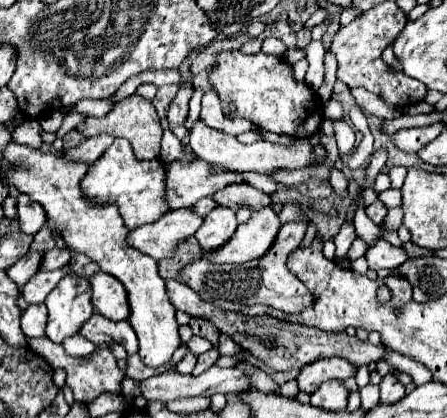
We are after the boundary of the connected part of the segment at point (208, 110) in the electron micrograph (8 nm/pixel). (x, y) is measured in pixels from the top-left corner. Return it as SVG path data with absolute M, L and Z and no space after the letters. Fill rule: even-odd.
M207 91L203 95L203 103L201 103L201 115L199 119L207 125L207 127L213 127L213 129L219 129L219 131L225 131L229 135L239 135L239 133L245 133L249 129L253 129L253 125L249 121L243 121L243 123L233 123L231 119L227 119L223 113L221 113L221 101L217 97L215 91Z

